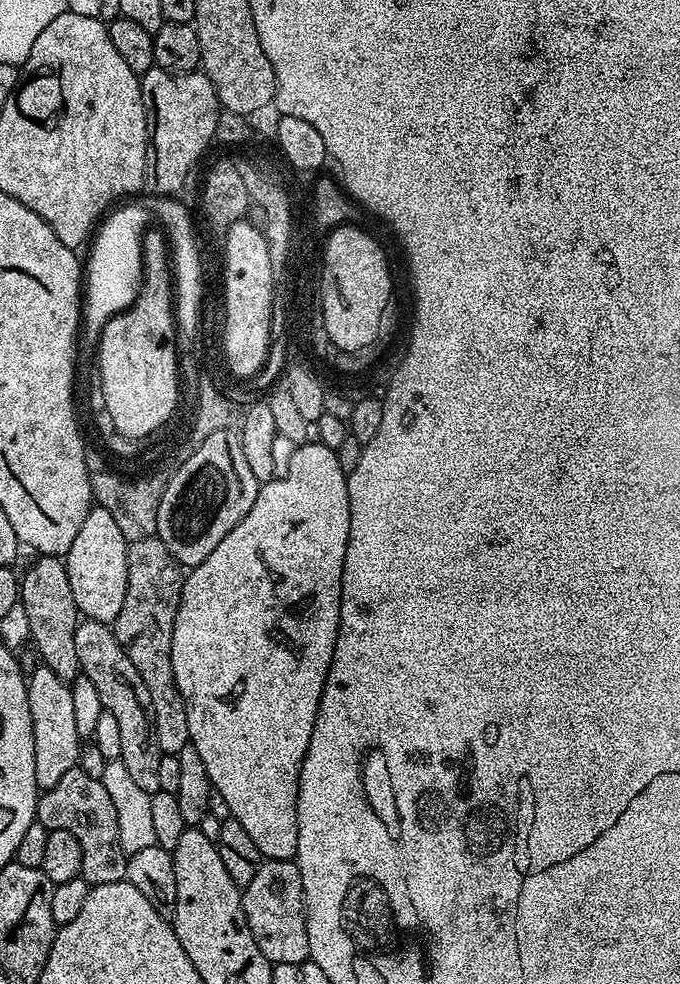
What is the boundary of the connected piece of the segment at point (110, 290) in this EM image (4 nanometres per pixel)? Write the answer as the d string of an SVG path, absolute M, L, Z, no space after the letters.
M136 202L109 211L91 241L88 264L86 260L86 291L82 296L82 331L78 336L81 353L97 351L106 322L129 308L140 292L140 282L144 279L142 233L149 227L150 213L139 203L132 203Z

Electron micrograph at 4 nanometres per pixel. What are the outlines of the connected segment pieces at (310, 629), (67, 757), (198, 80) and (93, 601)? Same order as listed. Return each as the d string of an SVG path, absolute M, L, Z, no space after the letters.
M319 442L301 444L288 460L288 473L277 475L269 484L260 485L260 493L254 498L254 506L214 546L210 558L206 558L197 568L191 569L184 577L184 589L180 595L178 614L174 618L172 631L172 665L178 690L186 706L186 718L190 722L190 742L210 774L213 789L226 798L230 806L231 819L242 822L246 834L254 846L258 846L264 860L290 860L298 850L298 818L296 799L300 785L300 767L308 753L310 734L314 734L314 722L322 698L324 683L330 670L334 646L340 629L340 599L342 598L342 574L346 562L346 546L350 538L350 502L348 501L348 477L338 466L336 450Z
M36 666L27 677L30 718L34 730L34 778L37 789L53 788L66 770L77 767L82 738L74 723L71 683L60 680L50 669Z
M155 66L149 72L140 76L140 93L144 106L150 113L150 156L154 163L151 165L151 175L156 175L155 191L160 194L180 194L192 167L200 160L200 155L208 148L208 143L216 140L216 127L222 111L220 99L216 97L210 78L203 71L168 72L165 68Z
M99 506L88 509L86 522L78 530L78 538L70 546L66 557L70 590L74 594L76 611L85 620L97 620L111 625L126 602L126 558L128 557L128 539L118 530L110 510Z

